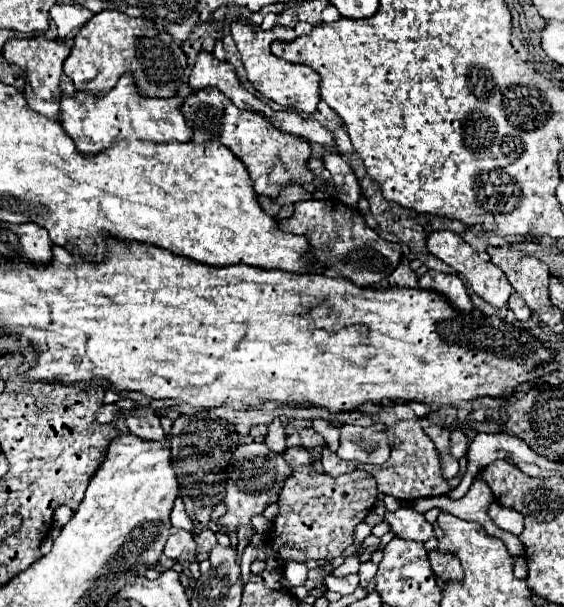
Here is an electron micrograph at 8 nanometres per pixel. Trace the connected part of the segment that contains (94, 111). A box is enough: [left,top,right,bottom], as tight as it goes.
[59,74,193,154]

